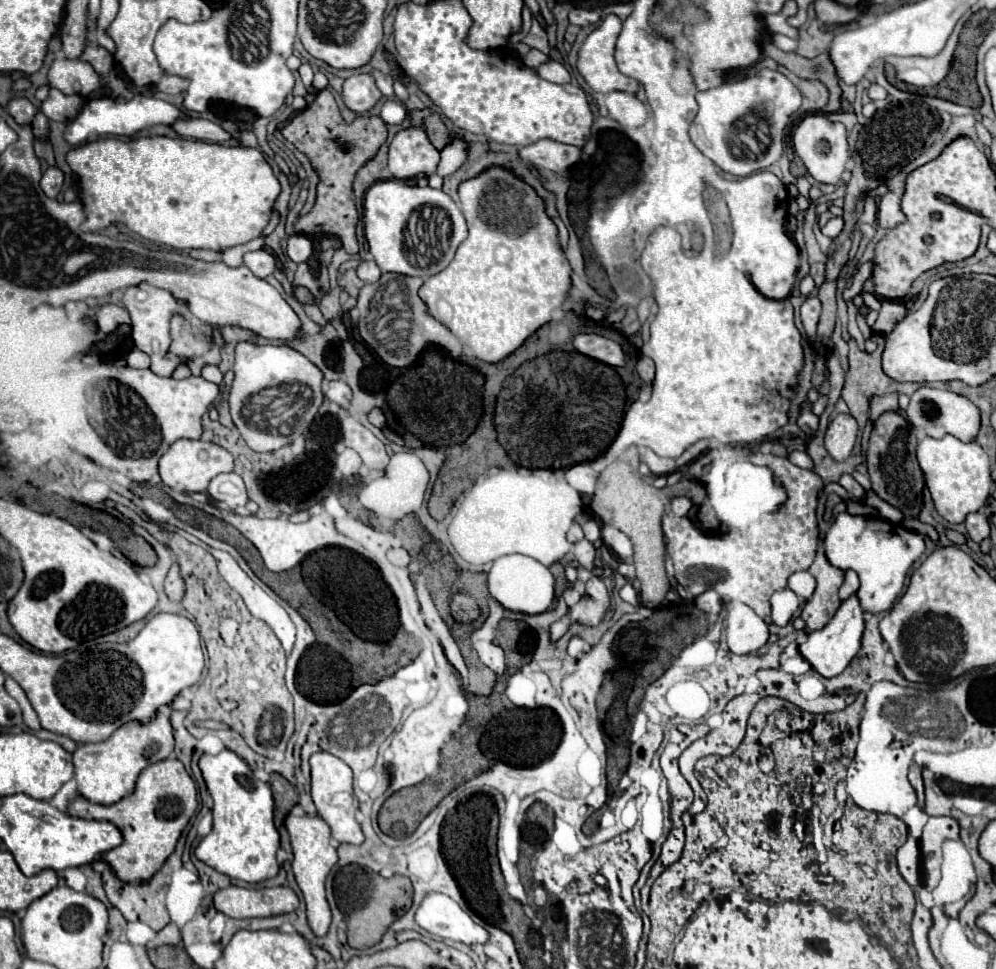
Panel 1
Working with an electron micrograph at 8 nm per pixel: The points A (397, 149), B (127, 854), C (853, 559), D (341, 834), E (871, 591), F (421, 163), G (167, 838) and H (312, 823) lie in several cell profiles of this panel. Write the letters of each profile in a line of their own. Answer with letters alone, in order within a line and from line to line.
A F
B G
C E
D
H

